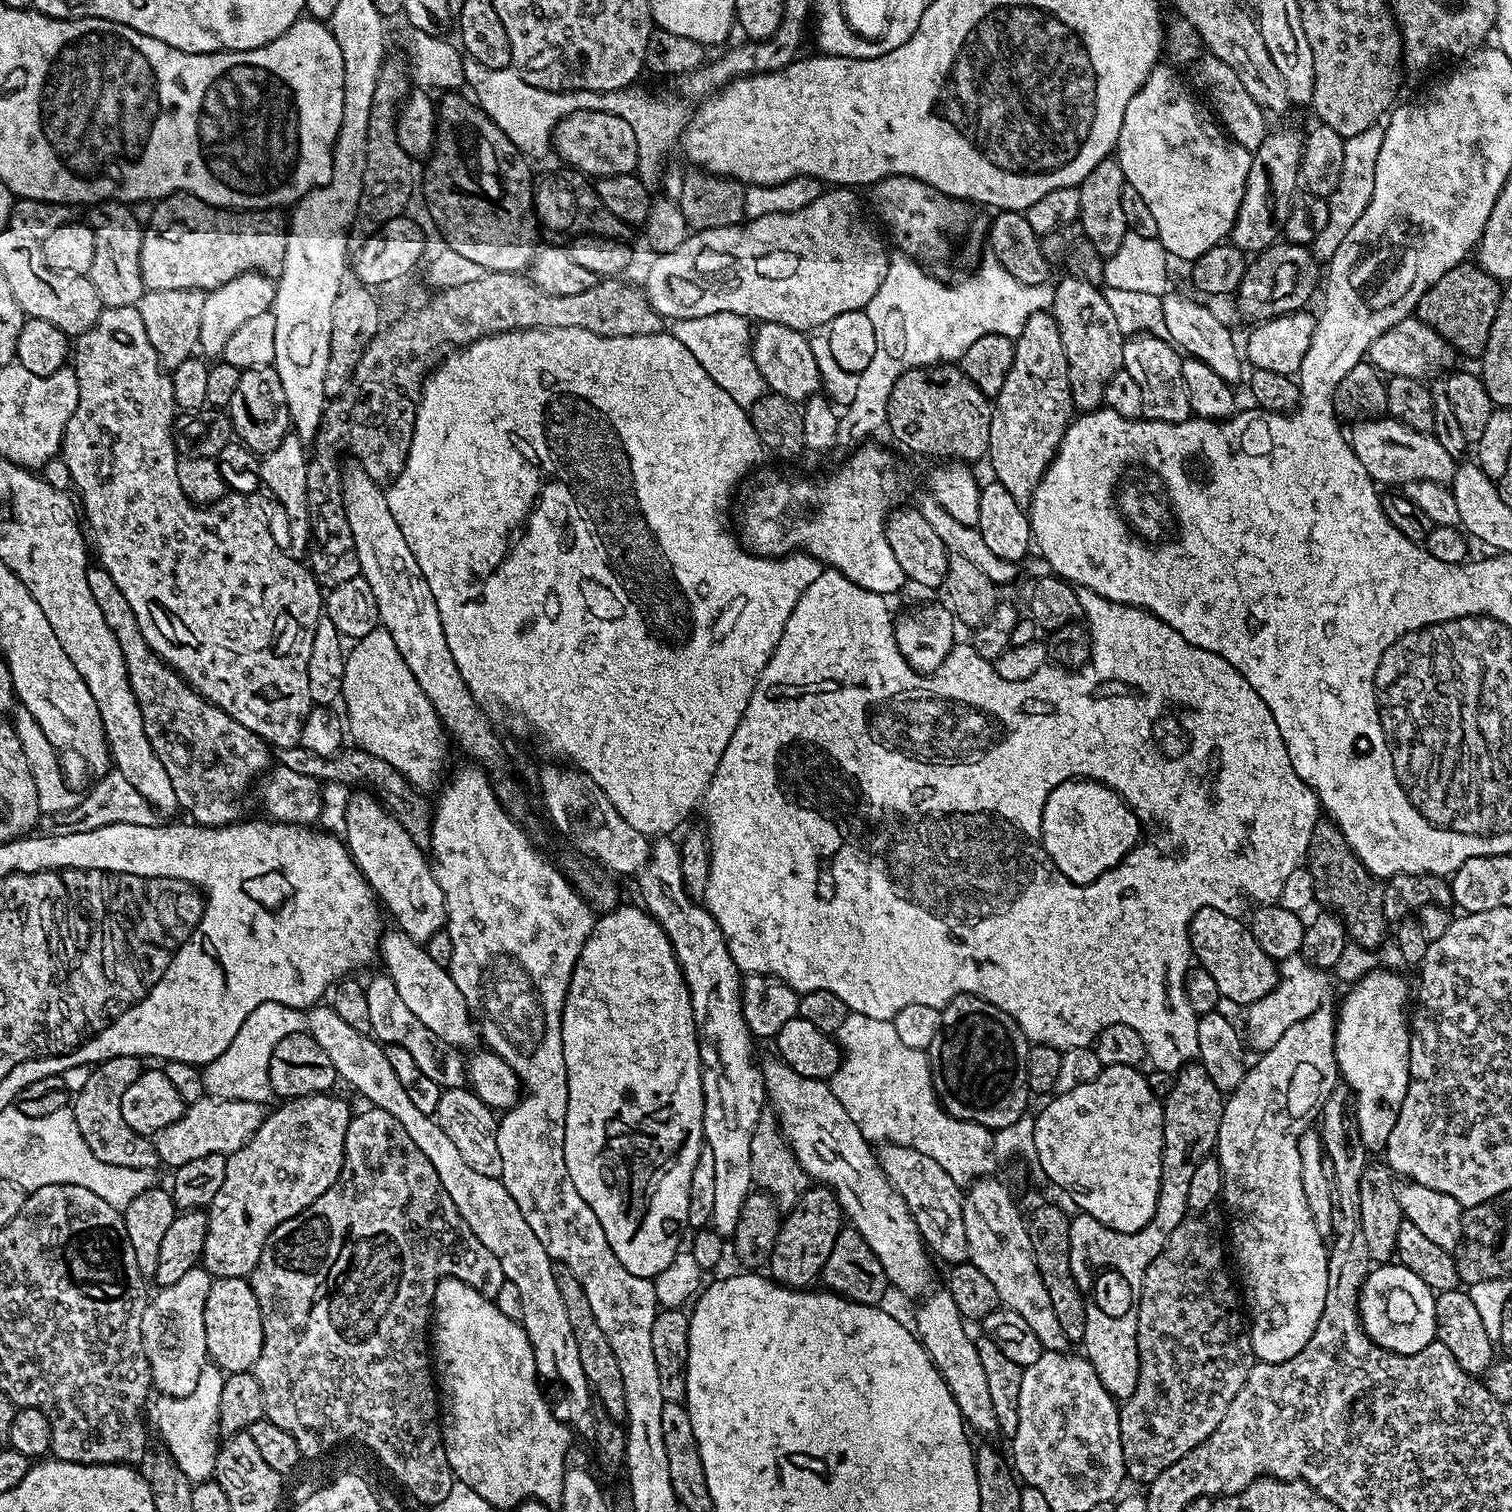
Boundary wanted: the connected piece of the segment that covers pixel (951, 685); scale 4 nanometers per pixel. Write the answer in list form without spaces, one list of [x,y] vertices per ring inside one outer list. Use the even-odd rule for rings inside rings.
[[[828,570],[828,571],[825,571],[825,573],[824,573],[824,575],[823,575],[823,576],[820,576],[820,577],[819,577],[819,578],[817,578],[817,579],[816,579],[816,581],[815,581],[815,582],[810,582],[810,586],[809,586],[809,587],[808,587],[808,591],[806,591],[806,592],[804,592],[804,593],[803,593],[803,594],[802,594],[802,598],[798,598],[798,606],[794,606],[794,610],[793,610],[793,611],[792,611],[792,613],[791,613],[791,614],[790,614],[790,618],[789,618],[789,619],[788,619],[788,621],[787,621],[787,622],[786,622],[786,630],[782,630],[782,638],[778,638],[778,646],[777,646],[777,647],[776,647],[776,649],[775,649],[775,650],[774,650],[774,654],[773,654],[773,655],[772,655],[772,657],[771,657],[771,658],[769,658],[769,659],[768,659],[768,662],[767,662],[767,664],[766,664],[766,666],[765,666],[765,667],[764,667],[764,669],[762,669],[762,671],[760,671],[760,680],[759,680],[759,682],[758,682],[758,683],[757,683],[757,684],[756,684],[756,685],[755,685],[755,686],[754,686],[754,694],[750,694],[750,702],[749,702],[749,703],[748,703],[748,705],[747,705],[747,706],[746,706],[746,710],[745,710],[745,711],[744,711],[744,713],[743,713],[743,714],[742,714],[742,722],[738,722],[738,730],[734,730],[734,738],[730,738],[730,746],[726,746],[726,750],[725,750],[725,751],[724,751],[724,753],[723,753],[723,754],[722,754],[722,762],[718,762],[718,770],[717,770],[717,771],[716,771],[716,773],[714,773],[714,774],[713,774],[713,776],[712,776],[712,781],[711,781],[711,782],[710,782],[710,786],[709,786],[709,787],[708,787],[708,788],[707,788],[707,790],[706,790],[706,791],[705,791],[705,792],[704,792],[704,799],[703,799],[703,801],[702,801],[702,812],[703,812],[703,808],[704,808],[704,820],[705,820],[705,822],[704,822],[704,821],[703,821],[703,823],[704,823],[704,824],[705,824],[705,825],[706,825],[706,831],[707,831],[707,833],[708,833],[708,846],[709,846],[709,849],[710,849],[710,851],[711,851],[711,854],[712,854],[712,857],[711,857],[711,858],[710,858],[710,878],[709,878],[709,879],[708,879],[708,883],[707,883],[707,884],[705,884],[705,886],[704,886],[704,894],[705,894],[705,897],[708,897],[708,898],[711,898],[711,896],[716,896],[716,895],[718,895],[718,894],[719,894],[719,892],[720,892],[720,888],[728,888],[728,924],[727,924],[727,920],[726,920],[726,935],[727,935],[727,938],[728,938],[728,945],[729,945],[729,946],[730,946],[730,958],[734,958],[734,962],[735,962],[735,963],[736,963],[736,965],[737,965],[737,966],[739,966],[739,967],[740,967],[740,971],[741,971],[741,973],[744,973],[744,974],[751,974],[751,973],[754,973],[754,972],[757,972],[757,973],[758,973],[758,974],[762,974],[762,975],[763,975],[763,976],[777,976],[777,977],[778,977],[778,978],[779,978],[779,980],[781,980],[781,981],[782,981],[782,982],[786,982],[786,983],[787,983],[787,984],[788,984],[788,985],[790,985],[790,987],[791,987],[791,988],[793,988],[793,990],[794,990],[794,991],[796,991],[796,992],[797,992],[797,994],[803,994],[803,993],[806,993],[806,992],[813,992],[813,991],[814,991],[814,990],[830,990],[830,991],[831,991],[831,992],[833,992],[833,993],[834,993],[834,994],[838,994],[838,998],[842,998],[842,1002],[846,1002],[846,1006],[847,1006],[847,1007],[848,1007],[848,1010],[849,1010],[849,1012],[857,1012],[857,1013],[858,1013],[858,1014],[866,1014],[866,1018],[878,1018],[878,1019],[879,1019],[879,1020],[890,1020],[890,1021],[892,1021],[892,1020],[893,1020],[893,1019],[894,1019],[894,1017],[895,1017],[895,1016],[896,1016],[896,1015],[897,1015],[897,1014],[898,1014],[898,1010],[902,1010],[902,1006],[914,1006],[914,1005],[915,1005],[915,1004],[921,1004],[921,1005],[922,1005],[922,1006],[934,1006],[934,1007],[935,1007],[935,1008],[938,1008],[938,1009],[943,1009],[943,1007],[944,1007],[944,1005],[945,1005],[945,1004],[949,1004],[949,1003],[950,1003],[950,1002],[951,1002],[951,1000],[953,1000],[953,999],[954,999],[954,998],[955,998],[955,996],[977,996],[977,997],[978,997],[978,998],[982,998],[982,999],[983,999],[983,1000],[985,1000],[985,1001],[986,1001],[986,1002],[990,1002],[990,1003],[991,1003],[991,1004],[993,1004],[993,1005],[994,1005],[994,1006],[998,1006],[998,1010],[1002,1010],[1002,1011],[1003,1011],[1003,1012],[1005,1012],[1005,1013],[1006,1013],[1006,1014],[1010,1014],[1010,1018],[1014,1018],[1014,1022],[1018,1022],[1018,1026],[1019,1026],[1019,1027],[1020,1027],[1020,1028],[1021,1028],[1021,1029],[1022,1029],[1022,1031],[1024,1031],[1024,1036],[1025,1036],[1025,1037],[1026,1037],[1026,1038],[1027,1038],[1027,1040],[1028,1040],[1028,1041],[1029,1041],[1029,1042],[1031,1042],[1031,1043],[1032,1043],[1032,1044],[1045,1044],[1045,1045],[1046,1045],[1046,1046],[1054,1046],[1054,1047],[1055,1047],[1055,1048],[1058,1048],[1058,1049],[1061,1049],[1061,1050],[1063,1050],[1063,1049],[1065,1049],[1065,1048],[1086,1048],[1086,1047],[1089,1047],[1089,1045],[1091,1045],[1091,1044],[1092,1044],[1092,1043],[1093,1043],[1093,1041],[1095,1041],[1095,1038],[1096,1038],[1096,1036],[1097,1036],[1097,1035],[1098,1035],[1098,1033],[1100,1033],[1100,1031],[1102,1031],[1102,1029],[1103,1029],[1103,1028],[1105,1028],[1105,1027],[1106,1027],[1106,1026],[1110,1026],[1110,1025],[1111,1025],[1111,1024],[1121,1024],[1121,1025],[1122,1025],[1122,1026],[1130,1026],[1130,1030],[1136,1030],[1136,1031],[1137,1031],[1137,1032],[1138,1032],[1138,1034],[1139,1034],[1139,1035],[1140,1035],[1140,1037],[1141,1037],[1141,1038],[1142,1038],[1142,1042],[1143,1042],[1143,1043],[1144,1043],[1144,1046],[1145,1046],[1145,1049],[1146,1049],[1146,1056],[1147,1056],[1147,1059],[1148,1059],[1148,1060],[1149,1060],[1149,1061],[1150,1061],[1150,1064],[1151,1064],[1151,1060],[1152,1060],[1152,1065],[1151,1065],[1151,1067],[1152,1067],[1152,1068],[1153,1068],[1153,1069],[1155,1069],[1155,1071],[1157,1071],[1157,1072],[1170,1072],[1170,1073],[1173,1073],[1173,1074],[1175,1074],[1175,1073],[1177,1073],[1177,1072],[1179,1072],[1179,1071],[1180,1071],[1180,1069],[1181,1069],[1181,1068],[1183,1068],[1183,1067],[1184,1067],[1184,1065],[1185,1065],[1185,1064],[1187,1064],[1187,1063],[1189,1063],[1189,1062],[1192,1062],[1192,1061],[1195,1061],[1195,1060],[1196,1060],[1196,1059],[1197,1059],[1197,1054],[1196,1054],[1196,1021],[1197,1021],[1197,1019],[1198,1019],[1198,1014],[1197,1014],[1197,1013],[1196,1013],[1196,1012],[1195,1012],[1195,1011],[1194,1011],[1194,1009],[1193,1009],[1193,1008],[1192,1008],[1192,1007],[1191,1007],[1191,1006],[1190,1006],[1190,1002],[1189,1002],[1189,1001],[1188,1001],[1188,999],[1187,999],[1187,998],[1186,998],[1186,990],[1185,990],[1185,989],[1184,989],[1184,980],[1185,980],[1185,979],[1186,979],[1186,977],[1188,977],[1188,970],[1189,970],[1189,967],[1190,967],[1190,965],[1191,965],[1191,964],[1192,964],[1192,963],[1193,963],[1193,960],[1194,960],[1194,957],[1193,957],[1193,955],[1192,955],[1192,947],[1191,947],[1191,946],[1190,946],[1190,938],[1189,938],[1189,937],[1188,937],[1188,927],[1189,927],[1189,926],[1190,926],[1190,922],[1191,922],[1191,921],[1192,921],[1192,919],[1193,919],[1193,918],[1194,918],[1194,914],[1198,914],[1198,910],[1202,910],[1202,909],[1203,909],[1203,908],[1213,908],[1213,909],[1214,909],[1214,910],[1222,910],[1222,911],[1223,911],[1223,912],[1230,912],[1230,913],[1233,913],[1233,914],[1236,914],[1236,913],[1239,913],[1239,912],[1240,912],[1240,911],[1241,911],[1241,910],[1240,910],[1240,909],[1239,909],[1239,908],[1240,908],[1240,907],[1242,907],[1242,906],[1243,906],[1243,904],[1244,904],[1244,900],[1243,900],[1243,898],[1242,898],[1242,897],[1240,897],[1240,896],[1249,896],[1249,898],[1250,898],[1250,899],[1252,899],[1252,900],[1256,900],[1256,901],[1255,901],[1255,902],[1272,902],[1272,901],[1275,901],[1275,900],[1276,900],[1276,899],[1277,899],[1277,897],[1279,897],[1279,894],[1280,894],[1280,891],[1281,891],[1281,890],[1282,890],[1282,886],[1283,886],[1283,883],[1284,883],[1284,881],[1285,881],[1285,880],[1286,880],[1286,878],[1288,878],[1288,877],[1289,877],[1289,875],[1290,875],[1290,874],[1291,874],[1291,873],[1293,873],[1293,871],[1294,871],[1294,869],[1296,869],[1296,868],[1298,868],[1298,867],[1301,867],[1301,865],[1303,865],[1303,864],[1304,864],[1304,863],[1305,863],[1305,860],[1306,860],[1306,857],[1307,857],[1307,855],[1308,855],[1308,847],[1309,847],[1309,846],[1310,846],[1310,834],[1314,834],[1314,826],[1315,826],[1315,825],[1316,825],[1316,822],[1317,822],[1317,819],[1318,819],[1318,817],[1319,817],[1319,816],[1320,816],[1320,815],[1321,815],[1321,812],[1322,812],[1322,809],[1321,809],[1321,807],[1320,807],[1320,805],[1319,805],[1319,803],[1318,803],[1318,801],[1317,801],[1317,799],[1316,799],[1316,793],[1315,793],[1315,792],[1313,792],[1313,791],[1312,791],[1312,789],[1311,789],[1311,788],[1309,788],[1309,787],[1308,787],[1308,785],[1306,785],[1306,784],[1303,784],[1303,782],[1301,782],[1301,780],[1300,780],[1300,779],[1299,779],[1299,778],[1298,778],[1298,774],[1297,774],[1297,773],[1296,773],[1296,771],[1295,771],[1295,770],[1294,770],[1294,766],[1293,766],[1293,765],[1292,765],[1292,763],[1291,763],[1291,762],[1290,762],[1290,754],[1289,754],[1289,753],[1288,753],[1288,751],[1287,751],[1287,750],[1286,750],[1286,742],[1282,742],[1282,734],[1278,734],[1278,722],[1274,722],[1274,718],[1273,718],[1273,717],[1272,717],[1272,715],[1271,715],[1271,714],[1270,714],[1270,710],[1269,710],[1269,709],[1268,709],[1268,707],[1267,707],[1267,706],[1266,706],[1266,702],[1262,702],[1262,698],[1261,698],[1261,697],[1260,697],[1260,696],[1259,696],[1259,695],[1258,695],[1258,694],[1257,694],[1257,692],[1256,692],[1256,691],[1255,691],[1255,690],[1254,690],[1254,686],[1250,686],[1250,682],[1246,682],[1246,678],[1242,678],[1242,674],[1238,674],[1238,670],[1234,670],[1234,666],[1230,666],[1230,662],[1226,662],[1226,658],[1222,658],[1222,657],[1221,657],[1221,656],[1219,656],[1219,655],[1218,655],[1218,654],[1214,654],[1214,653],[1213,653],[1213,652],[1211,652],[1211,651],[1210,651],[1210,650],[1202,650],[1202,649],[1201,649],[1201,648],[1199,648],[1199,647],[1198,647],[1198,646],[1194,646],[1194,645],[1193,645],[1193,644],[1191,644],[1191,643],[1190,643],[1190,642],[1186,642],[1186,638],[1182,638],[1182,634],[1178,634],[1178,633],[1177,633],[1177,632],[1176,632],[1176,631],[1175,631],[1175,630],[1173,630],[1173,629],[1172,629],[1172,628],[1171,628],[1171,626],[1169,626],[1169,624],[1167,624],[1167,623],[1166,623],[1166,622],[1162,622],[1162,621],[1161,621],[1161,620],[1159,620],[1159,619],[1158,619],[1158,618],[1157,618],[1157,617],[1156,617],[1156,616],[1151,616],[1151,614],[1149,614],[1149,613],[1148,613],[1148,612],[1147,612],[1147,610],[1145,610],[1145,609],[1143,609],[1143,608],[1130,608],[1130,607],[1128,607],[1128,605],[1126,605],[1126,604],[1112,604],[1112,603],[1111,603],[1111,602],[1110,602],[1110,601],[1109,601],[1109,600],[1107,600],[1107,599],[1106,599],[1106,598],[1102,598],[1102,597],[1101,597],[1101,596],[1098,596],[1098,597],[1095,597],[1095,598],[1092,598],[1092,599],[1089,599],[1089,601],[1087,601],[1087,604],[1086,604],[1086,627],[1087,627],[1087,629],[1088,629],[1088,631],[1089,631],[1089,632],[1091,632],[1091,634],[1092,634],[1092,653],[1091,653],[1091,654],[1090,654],[1090,658],[1089,658],[1089,659],[1088,659],[1088,662],[1087,662],[1087,664],[1085,664],[1085,665],[1084,665],[1084,667],[1083,667],[1083,668],[1081,668],[1081,669],[1079,669],[1079,670],[1076,670],[1076,671],[1073,671],[1073,672],[1071,672],[1071,671],[1068,671],[1068,670],[1065,670],[1065,669],[1063,669],[1063,668],[1061,668],[1061,667],[1059,667],[1059,666],[1045,666],[1045,667],[1043,667],[1043,668],[1040,668],[1040,669],[1039,669],[1039,670],[1038,670],[1038,674],[1030,674],[1030,678],[1026,678],[1026,679],[1025,679],[1025,680],[1023,680],[1023,681],[1022,681],[1022,682],[1006,682],[1006,678],[1002,678],[1002,677],[1001,677],[1001,676],[1000,676],[1000,675],[998,675],[998,673],[997,673],[997,672],[996,672],[996,670],[995,670],[995,667],[994,667],[994,664],[993,664],[993,661],[991,661],[991,660],[987,660],[987,659],[986,659],[986,658],[982,658],[982,657],[981,657],[981,656],[979,656],[979,654],[977,654],[977,653],[976,653],[976,651],[974,651],[974,650],[973,650],[973,648],[972,648],[972,646],[971,646],[971,643],[968,643],[968,642],[964,642],[964,644],[962,644],[962,642],[956,642],[956,643],[955,643],[955,644],[954,644],[954,645],[953,645],[953,647],[952,647],[952,649],[951,649],[951,650],[949,650],[949,653],[948,653],[948,654],[946,654],[946,658],[945,658],[945,660],[944,660],[944,661],[943,661],[943,662],[942,662],[942,664],[941,664],[941,665],[940,665],[940,666],[938,666],[938,668],[937,668],[937,669],[935,669],[935,670],[933,670],[933,671],[932,671],[932,672],[930,672],[930,673],[927,673],[927,674],[921,674],[921,673],[919,673],[919,672],[917,672],[917,671],[916,671],[916,670],[915,670],[915,669],[913,669],[913,668],[912,668],[912,667],[911,667],[911,665],[909,665],[909,664],[908,664],[908,663],[907,663],[907,661],[905,661],[905,660],[904,660],[904,657],[902,657],[902,656],[901,656],[901,655],[900,655],[900,651],[899,651],[899,649],[898,649],[898,648],[897,648],[897,646],[896,646],[896,642],[895,642],[895,634],[894,634],[894,632],[893,632],[893,621],[894,621],[894,616],[893,616],[893,613],[891,613],[891,614],[890,614],[890,613],[888,613],[888,603],[889,603],[889,601],[888,601],[888,600],[887,600],[887,599],[885,599],[885,597],[883,597],[883,596],[879,596],[879,594],[877,594],[877,592],[871,592],[871,591],[870,591],[870,590],[866,590],[866,589],[865,589],[865,588],[859,588],[859,586],[858,586],[858,585],[857,585],[857,584],[855,584],[855,583],[854,583],[854,582],[850,582],[850,581],[849,581],[849,580],[847,580],[847,578],[845,578],[845,577],[844,577],[844,576],[841,576],[841,575],[840,575],[840,573],[839,573],[839,572],[837,572],[837,571],[835,571],[835,570]]]

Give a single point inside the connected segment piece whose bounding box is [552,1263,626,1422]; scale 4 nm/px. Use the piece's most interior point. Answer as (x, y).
(600, 1367)

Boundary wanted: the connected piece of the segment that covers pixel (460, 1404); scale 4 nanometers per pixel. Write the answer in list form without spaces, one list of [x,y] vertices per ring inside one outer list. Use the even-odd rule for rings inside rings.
[[[447,1276],[438,1282],[436,1293],[432,1299],[431,1311],[434,1313],[434,1323],[430,1328],[430,1348],[434,1353],[434,1372],[438,1377],[438,1412],[440,1422],[440,1434],[442,1443],[446,1450],[446,1458],[452,1467],[453,1477],[457,1481],[465,1483],[480,1494],[486,1502],[490,1503],[497,1510],[514,1510],[526,1500],[538,1500],[541,1504],[549,1506],[559,1505],[562,1498],[562,1482],[564,1481],[564,1469],[568,1456],[568,1447],[572,1444],[574,1432],[565,1421],[559,1420],[556,1416],[553,1405],[548,1404],[546,1397],[540,1393],[540,1388],[536,1385],[536,1360],[538,1353],[532,1348],[530,1338],[526,1334],[523,1324],[519,1320],[506,1318],[502,1310],[498,1310],[495,1299],[483,1296],[479,1288],[471,1288],[469,1284],[463,1284],[460,1280],[455,1280],[453,1276]]]

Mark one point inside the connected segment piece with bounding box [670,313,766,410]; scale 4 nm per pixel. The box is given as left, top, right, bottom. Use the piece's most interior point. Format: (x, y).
(721, 342)

